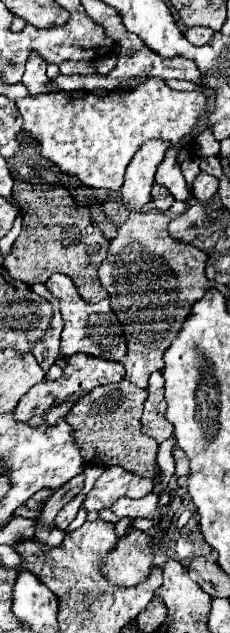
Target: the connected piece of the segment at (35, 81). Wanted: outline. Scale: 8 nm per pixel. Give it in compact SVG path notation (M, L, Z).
M30 56L30 64L26 64L26 72L22 76L22 84L28 88L30 96L58 92L52 86L52 80L46 76L46 62L40 56Z

